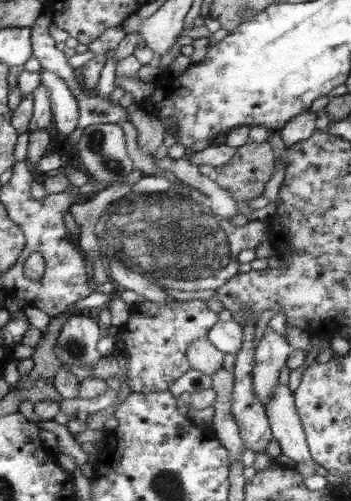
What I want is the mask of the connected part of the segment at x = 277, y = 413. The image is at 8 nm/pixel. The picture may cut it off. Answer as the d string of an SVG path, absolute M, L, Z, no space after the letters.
M276 384L271 401L265 405L273 439L278 440L281 452L296 462L295 468L304 478L316 474L318 464L310 453L306 434L294 406L293 392L287 385Z

